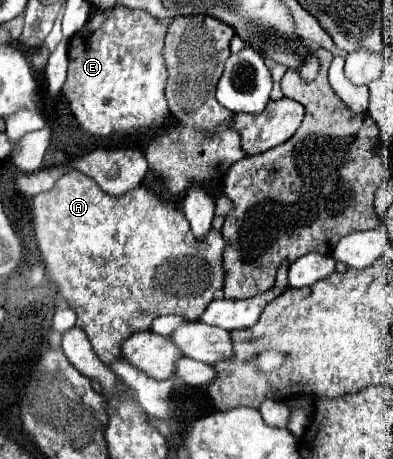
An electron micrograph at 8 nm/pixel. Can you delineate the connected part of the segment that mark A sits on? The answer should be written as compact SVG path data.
M72 169L62 175L50 191L32 199L32 213L36 245L50 281L58 287L62 299L76 311L76 325L86 331L102 363L116 359L116 347L134 331L146 331L160 315L178 313L180 317L198 321L212 303L214 293L224 285L222 255L226 241L222 233L208 231L202 239L196 239L178 203L158 197L144 185L120 197L110 197L92 177Z

